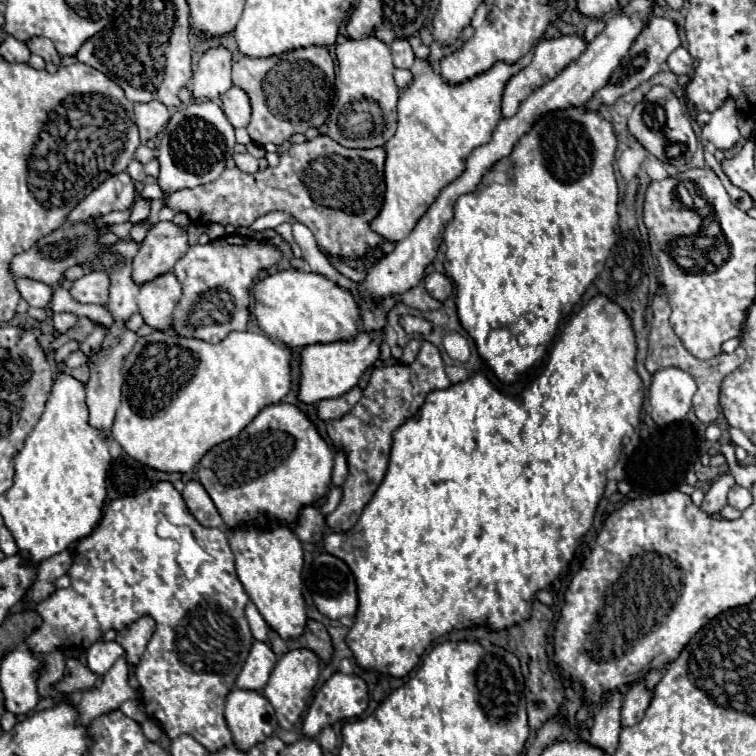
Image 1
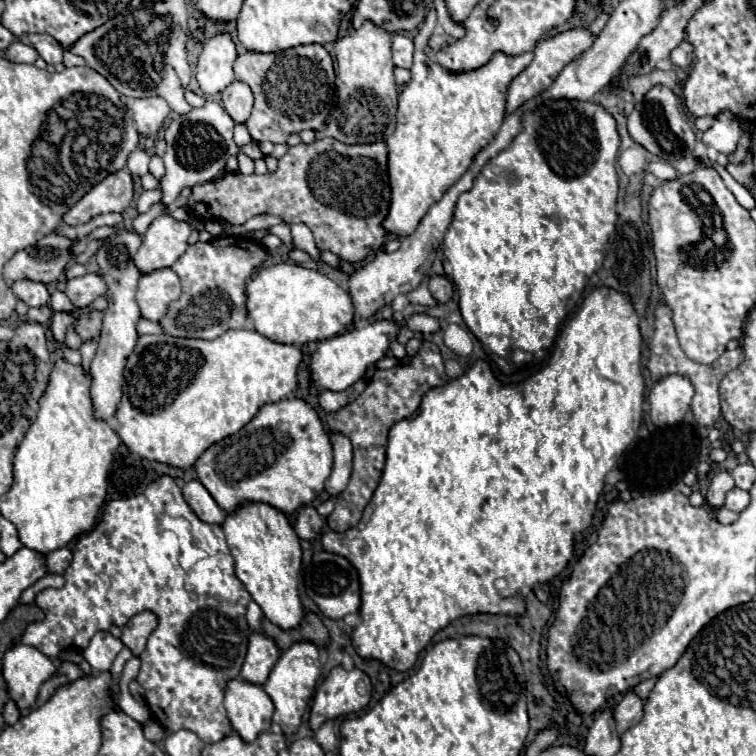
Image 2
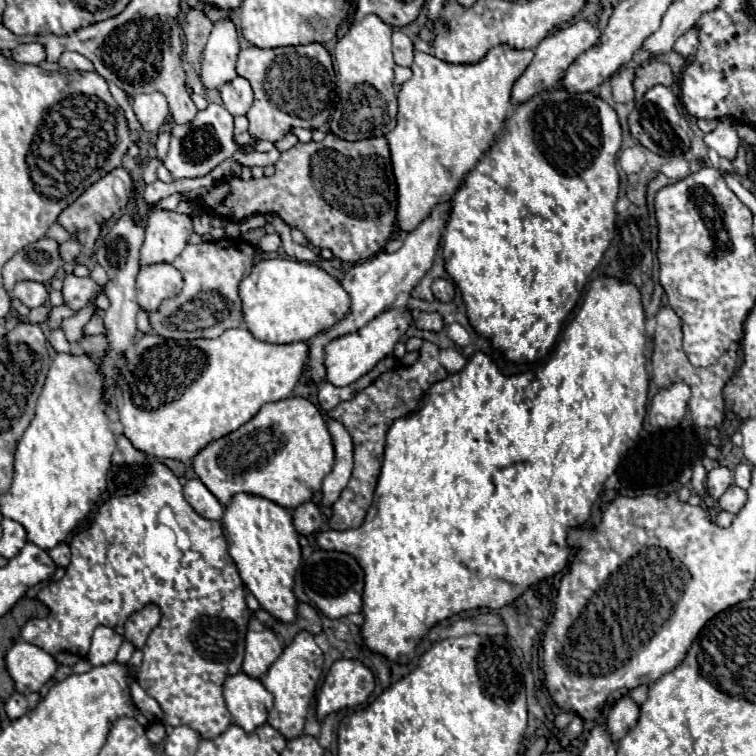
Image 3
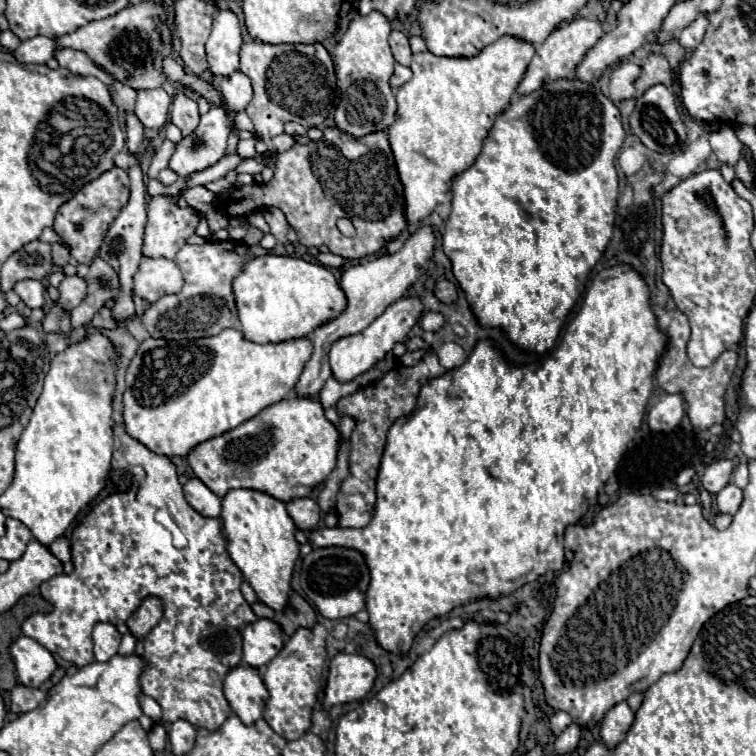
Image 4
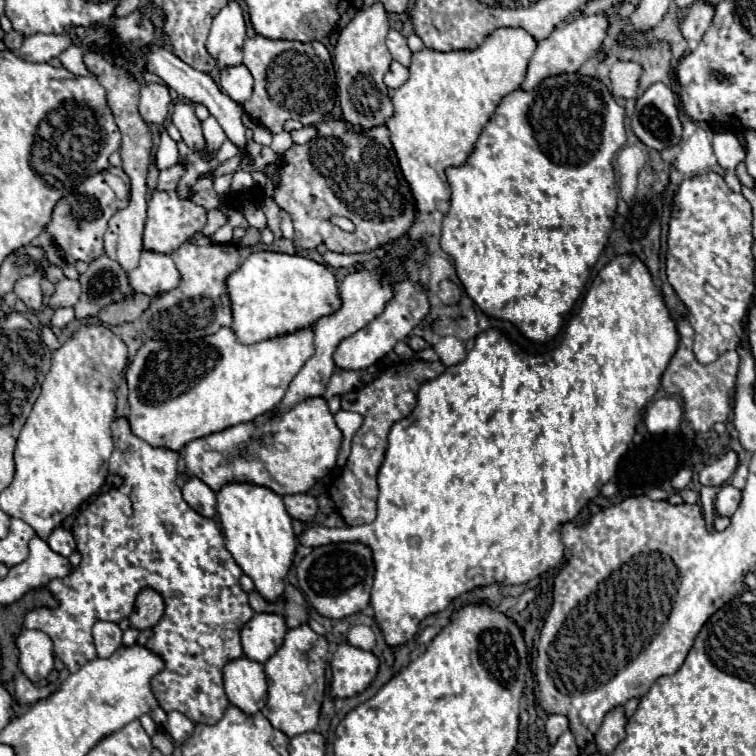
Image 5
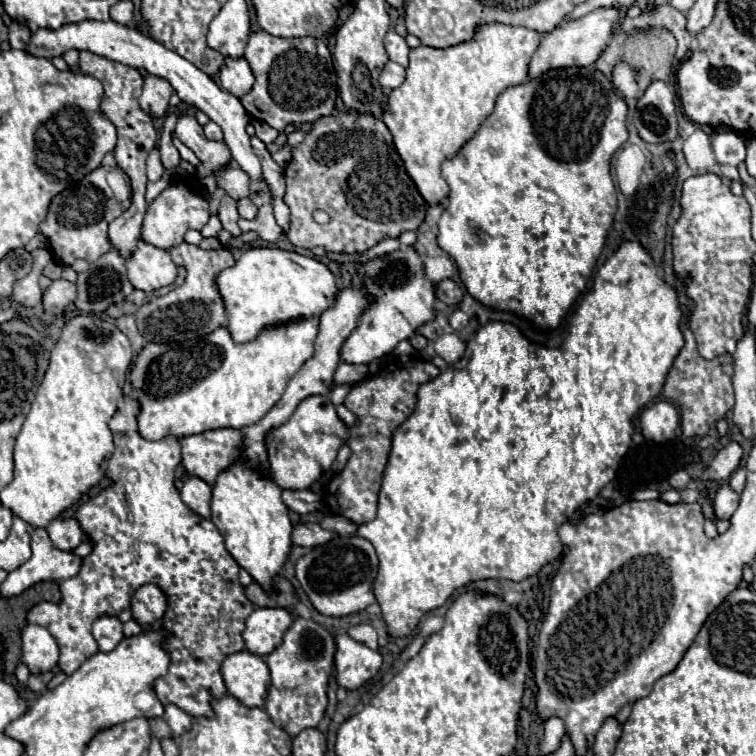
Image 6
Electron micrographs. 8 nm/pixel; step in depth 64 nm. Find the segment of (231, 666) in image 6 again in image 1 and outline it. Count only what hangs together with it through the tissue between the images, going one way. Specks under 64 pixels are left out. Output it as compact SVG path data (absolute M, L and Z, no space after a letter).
M240 688L226 696L224 718L236 748L254 748L270 738L278 726L272 704L260 692Z

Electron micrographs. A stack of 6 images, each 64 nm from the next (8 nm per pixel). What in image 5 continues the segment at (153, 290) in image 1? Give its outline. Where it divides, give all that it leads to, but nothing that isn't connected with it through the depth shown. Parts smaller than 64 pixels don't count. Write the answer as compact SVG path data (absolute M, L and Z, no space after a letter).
M142 250L140 264L128 274L128 278L134 292L150 298L180 286L180 272L172 258L168 254L156 254L150 250Z

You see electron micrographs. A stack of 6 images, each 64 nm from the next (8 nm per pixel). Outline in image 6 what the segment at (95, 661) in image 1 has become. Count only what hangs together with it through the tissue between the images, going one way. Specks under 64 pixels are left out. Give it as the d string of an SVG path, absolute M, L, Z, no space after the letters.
M102 616L92 624L92 634L98 642L100 652L112 652L112 648L116 648L116 644L120 644L124 638L122 622L114 616Z

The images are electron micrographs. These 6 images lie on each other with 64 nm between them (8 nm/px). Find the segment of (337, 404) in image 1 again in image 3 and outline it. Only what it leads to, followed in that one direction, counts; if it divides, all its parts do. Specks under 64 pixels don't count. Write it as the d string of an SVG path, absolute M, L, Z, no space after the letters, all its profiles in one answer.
M322 384L320 392L318 392L318 400L320 400L320 406L330 412L332 408L336 408L336 404L344 402L344 400L350 400L352 398L352 388L346 386L346 388L336 388L332 384Z

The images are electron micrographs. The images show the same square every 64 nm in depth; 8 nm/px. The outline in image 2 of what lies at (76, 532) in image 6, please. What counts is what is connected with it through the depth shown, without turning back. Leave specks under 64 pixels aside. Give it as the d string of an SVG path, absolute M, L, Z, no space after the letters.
M60 548L46 556L46 572L48 574L64 574L68 564L72 562L72 552L68 548Z

